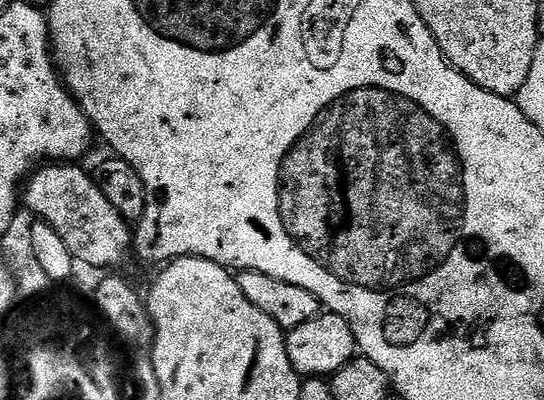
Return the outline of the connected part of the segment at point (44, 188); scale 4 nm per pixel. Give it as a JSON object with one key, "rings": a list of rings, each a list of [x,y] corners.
{"rings":[[[77,164],[42,165],[24,187],[24,209],[26,206],[31,213],[37,214],[33,216],[55,228],[78,263],[117,266],[131,254],[135,242],[134,231],[130,223],[119,212],[115,212],[107,196],[99,192],[96,177],[79,167]]]}

